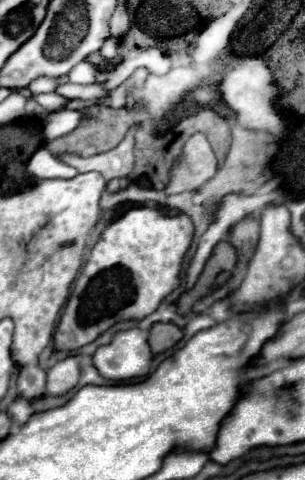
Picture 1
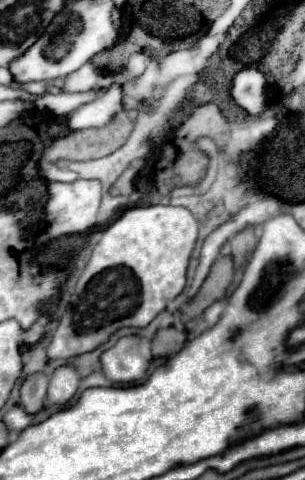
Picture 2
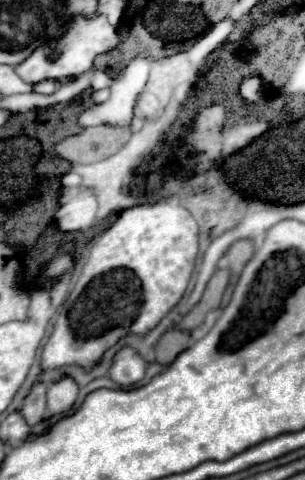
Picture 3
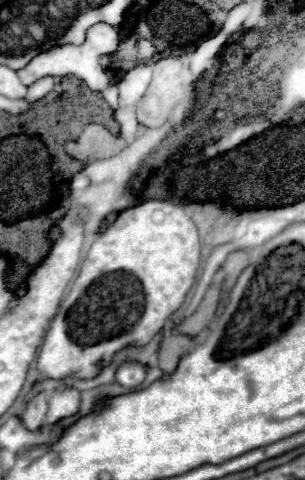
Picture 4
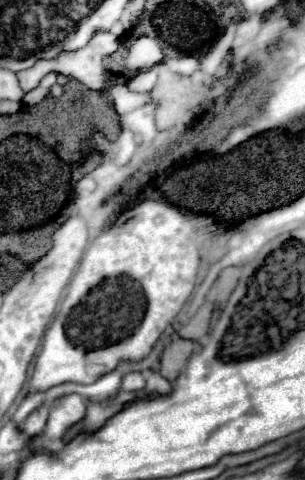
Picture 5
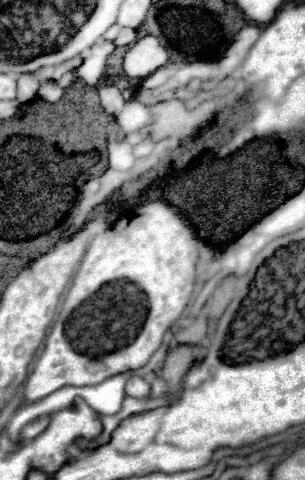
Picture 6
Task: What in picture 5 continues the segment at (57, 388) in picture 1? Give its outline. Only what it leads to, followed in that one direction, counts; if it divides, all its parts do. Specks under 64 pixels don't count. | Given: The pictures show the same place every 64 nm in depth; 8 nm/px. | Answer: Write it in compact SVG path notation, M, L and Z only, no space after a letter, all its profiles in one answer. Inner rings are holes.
M68 394L54 402L54 408L50 410L48 422L46 422L46 438L42 440L42 446L46 448L48 442L60 440L68 426L78 422L84 416L84 398L80 394Z

